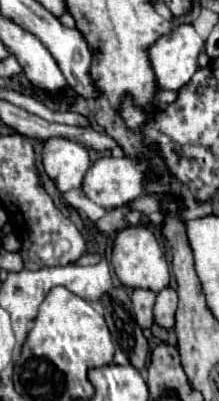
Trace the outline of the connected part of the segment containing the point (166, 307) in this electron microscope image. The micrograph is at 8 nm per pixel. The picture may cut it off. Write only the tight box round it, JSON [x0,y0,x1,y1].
[153,287,177,329]

